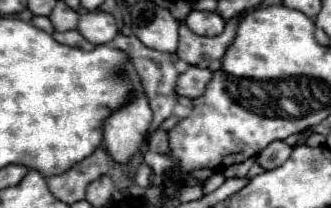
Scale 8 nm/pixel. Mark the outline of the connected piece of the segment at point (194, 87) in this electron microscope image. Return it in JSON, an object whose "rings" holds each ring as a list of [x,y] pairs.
{"rings":[[[188,67],[184,73],[178,75],[176,83],[176,93],[182,97],[200,97],[204,93],[206,83],[210,81],[212,71],[210,69],[200,69],[200,67]]]}

